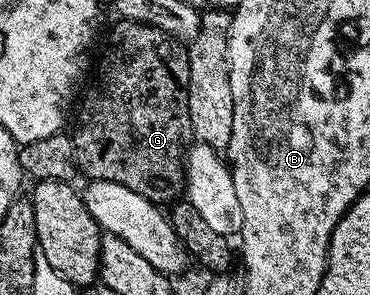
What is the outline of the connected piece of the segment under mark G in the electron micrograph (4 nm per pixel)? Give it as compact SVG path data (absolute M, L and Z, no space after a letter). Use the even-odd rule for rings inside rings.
M123 18L117 19L117 21L117 24L112 28L112 33L108 36L108 49L105 50L104 57L100 60L100 69L96 72L96 81L93 82L92 89L85 94L84 101L80 104L80 113L76 116L76 129L71 129L70 132L74 154L76 155L76 167L81 177L84 175L84 178L88 180L118 182L118 186L126 186L126 190L134 190L134 194L142 194L142 198L151 200L157 206L164 206L164 203L167 205L181 195L184 187L184 158L186 149L193 139L190 110L187 108L187 88L190 78L188 49L177 37L157 28L152 28L149 24L140 24L136 20Z

